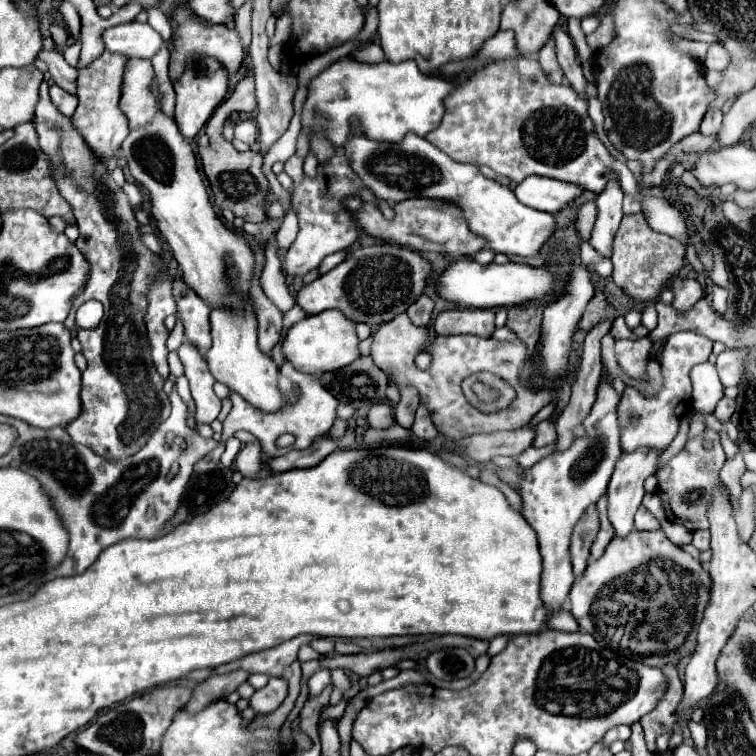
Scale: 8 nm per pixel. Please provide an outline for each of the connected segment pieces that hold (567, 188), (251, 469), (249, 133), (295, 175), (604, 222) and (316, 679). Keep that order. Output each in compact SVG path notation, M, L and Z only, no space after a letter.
M528 176L516 186L514 192L522 204L554 214L578 198L582 194L582 188L544 176Z
M246 444L238 452L234 466L244 478L256 478L264 468L264 454L260 450L260 444Z
M244 120L244 122L236 124L236 128L234 128L234 138L242 140L242 142L246 142L246 144L250 144L250 146L254 146L254 142L256 142L256 138L258 138L258 128L256 128L256 124L254 124L252 120Z
M298 156L288 158L288 160L284 162L284 172L290 174L290 178L294 180L294 186L292 186L292 188L296 188L296 184L298 184L300 178L304 176L304 172L302 172L302 160L300 160Z
M610 180L608 186L596 198L598 218L592 230L590 244L606 258L612 254L612 240L622 220L622 196L624 192L620 190L620 182Z
M320 668L320 672L316 672L310 678L310 696L318 696L328 684L330 684L330 672L328 672L328 668Z

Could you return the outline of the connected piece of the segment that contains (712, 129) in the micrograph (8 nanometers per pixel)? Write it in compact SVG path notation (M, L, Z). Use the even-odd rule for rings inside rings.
M710 110L706 112L702 124L700 124L700 132L704 136L710 136L710 134L716 134L720 130L720 120L722 120L722 112L720 110Z

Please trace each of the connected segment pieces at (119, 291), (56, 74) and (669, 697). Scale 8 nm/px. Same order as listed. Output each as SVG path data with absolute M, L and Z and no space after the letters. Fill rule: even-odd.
M46 82L40 86L34 126L42 150L54 162L58 188L78 220L80 238L76 246L90 264L88 282L74 298L64 326L74 328L74 314L86 300L100 300L104 304L100 326L94 330L78 330L88 368L82 372L82 412L70 422L66 432L74 442L92 448L96 454L108 460L122 460L136 454L170 414L170 400L162 390L164 378L152 364L144 326L144 312L148 308L146 294L154 282L152 274L166 270L166 264L142 244L138 222L124 190L108 176L106 162L92 154L84 138L72 128L70 118L56 110Z
M42 48L40 54L38 54L38 58L46 62L48 72L52 74L54 82L56 82L60 88L68 90L70 94L76 92L78 72L76 72L76 68L72 68L72 66L64 60L64 56L62 56L58 50L44 50L44 48Z
M666 664L662 668L666 682L668 682L668 690L664 694L664 698L656 704L656 708L648 714L644 714L644 718L640 718L642 728L644 728L644 738L646 738L646 746L650 752L656 752L656 740L660 734L670 732L677 721L676 710L680 704L680 694L684 692L682 686L682 678L680 672L674 664Z

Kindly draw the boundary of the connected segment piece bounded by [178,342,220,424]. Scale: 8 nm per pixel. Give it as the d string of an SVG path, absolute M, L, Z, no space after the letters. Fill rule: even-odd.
M182 342L178 348L178 356L184 364L184 374L190 380L190 392L196 402L196 422L210 424L218 418L220 412L220 398L214 394L214 378L206 366L204 356L200 350L190 346L190 342Z

